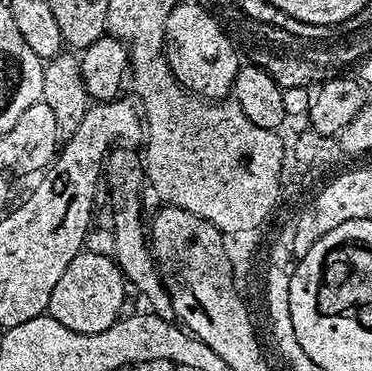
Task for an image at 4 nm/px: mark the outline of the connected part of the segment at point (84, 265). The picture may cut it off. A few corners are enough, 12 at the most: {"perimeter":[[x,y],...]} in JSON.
{"perimeter":[[84,249],[53,285],[46,314],[82,335],[120,318],[125,278]]}

